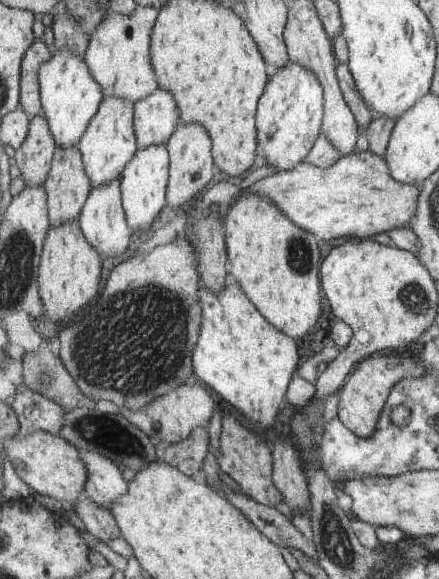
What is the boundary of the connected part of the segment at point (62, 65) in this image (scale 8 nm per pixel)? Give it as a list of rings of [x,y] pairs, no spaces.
[[[70,47],[57,48],[53,57],[40,68],[41,103],[54,138],[60,147],[78,147],[101,102],[106,97],[103,88],[94,78],[86,58]]]

